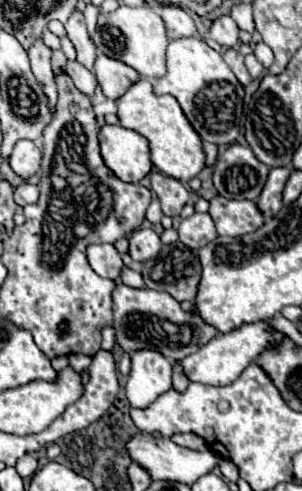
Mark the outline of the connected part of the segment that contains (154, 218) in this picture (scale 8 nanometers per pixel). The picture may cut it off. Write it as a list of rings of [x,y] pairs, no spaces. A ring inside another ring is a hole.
[[[154,196],[152,202],[150,202],[150,206],[148,206],[148,210],[146,210],[146,220],[148,220],[150,224],[160,224],[160,218],[162,218],[160,202],[158,202],[158,198]]]

